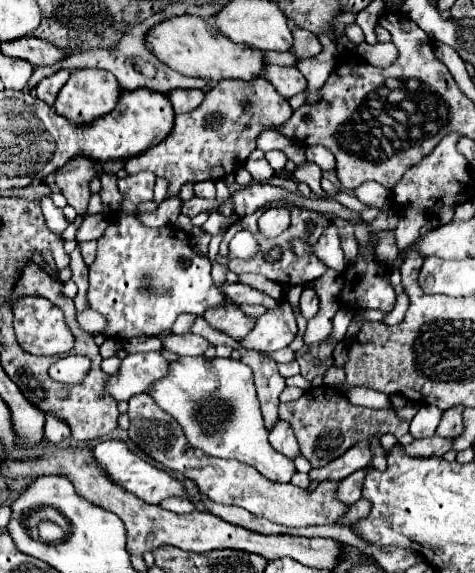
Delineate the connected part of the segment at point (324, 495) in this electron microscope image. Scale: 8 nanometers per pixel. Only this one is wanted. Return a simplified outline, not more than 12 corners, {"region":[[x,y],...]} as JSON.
{"region":[[149,394],[129,438],[213,502],[285,526],[341,520],[339,482],[277,484],[193,448]]}

